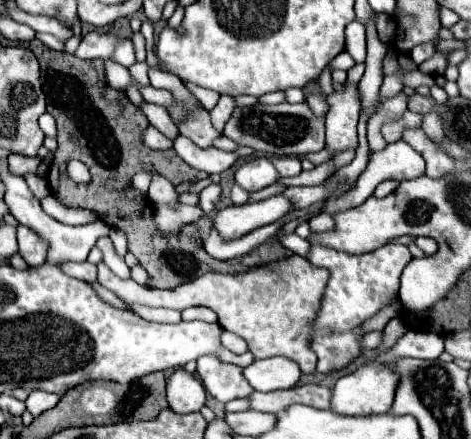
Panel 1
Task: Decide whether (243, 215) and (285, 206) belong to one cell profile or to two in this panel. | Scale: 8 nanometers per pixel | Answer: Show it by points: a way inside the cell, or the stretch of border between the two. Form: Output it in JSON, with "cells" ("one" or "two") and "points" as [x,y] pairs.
{"cells":"one","points":[[264,212]]}

